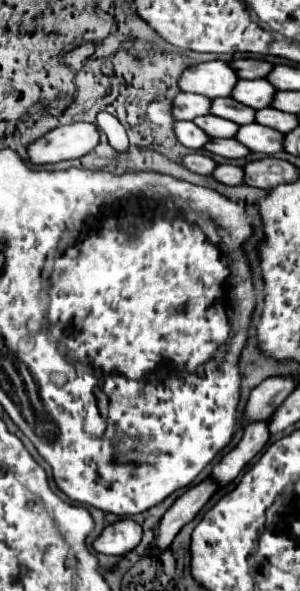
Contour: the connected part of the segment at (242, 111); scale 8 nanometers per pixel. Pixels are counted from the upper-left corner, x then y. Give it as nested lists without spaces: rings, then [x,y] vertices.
[[[220,97],[212,101],[212,113],[218,117],[228,117],[230,121],[236,121],[238,125],[254,123],[256,121],[256,109],[232,99],[232,97]]]

